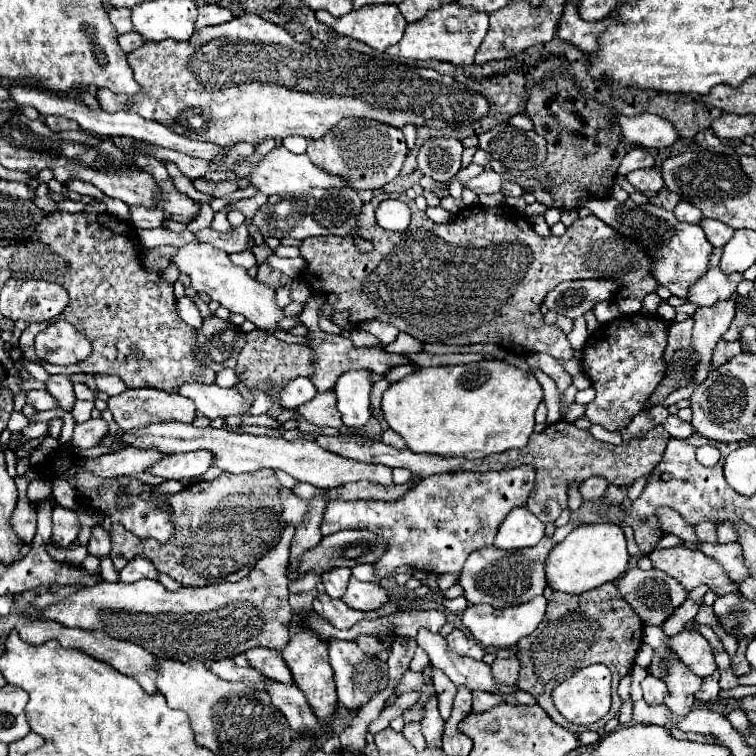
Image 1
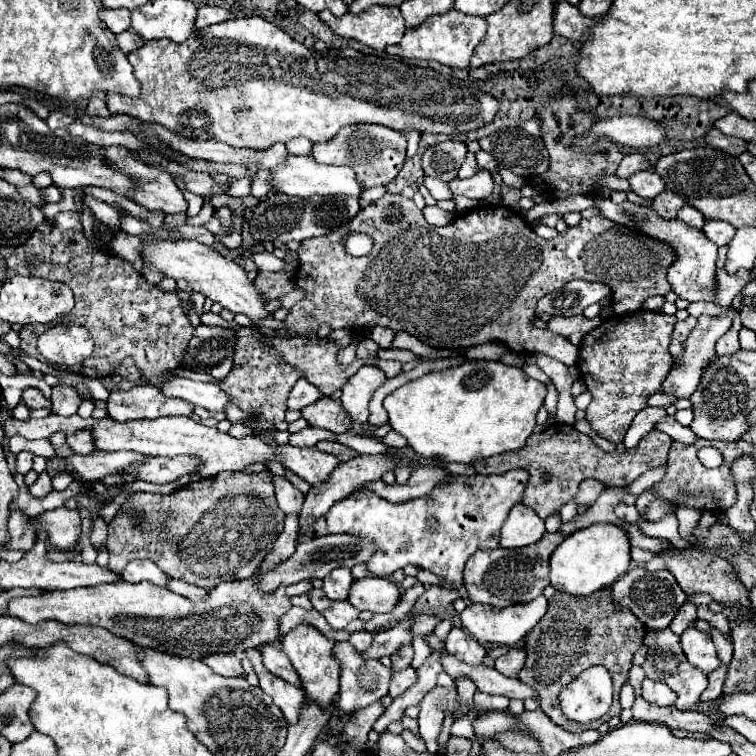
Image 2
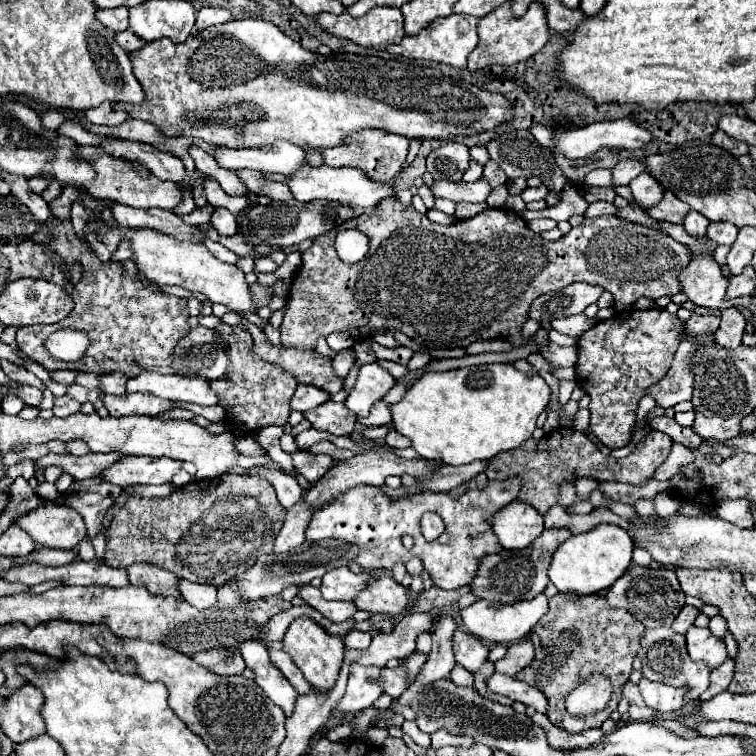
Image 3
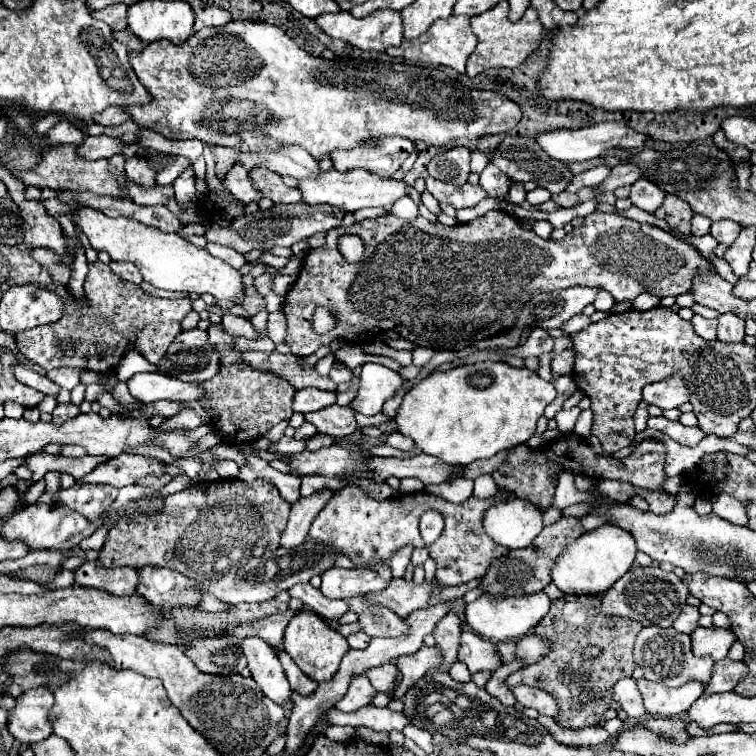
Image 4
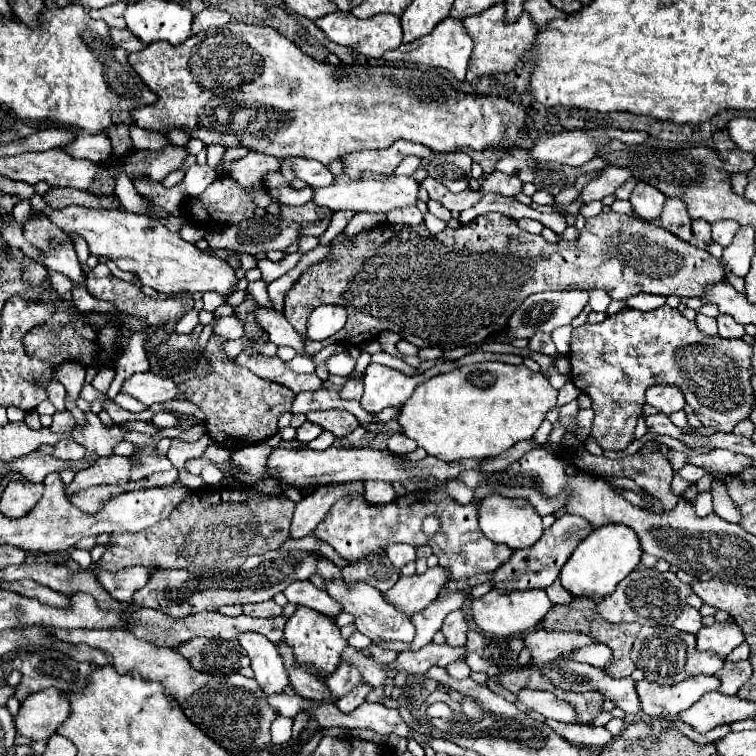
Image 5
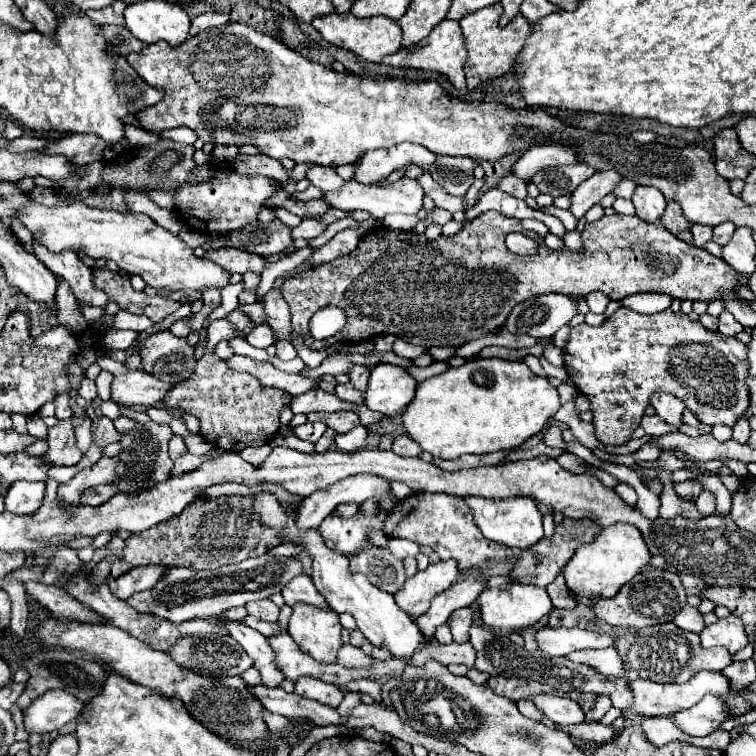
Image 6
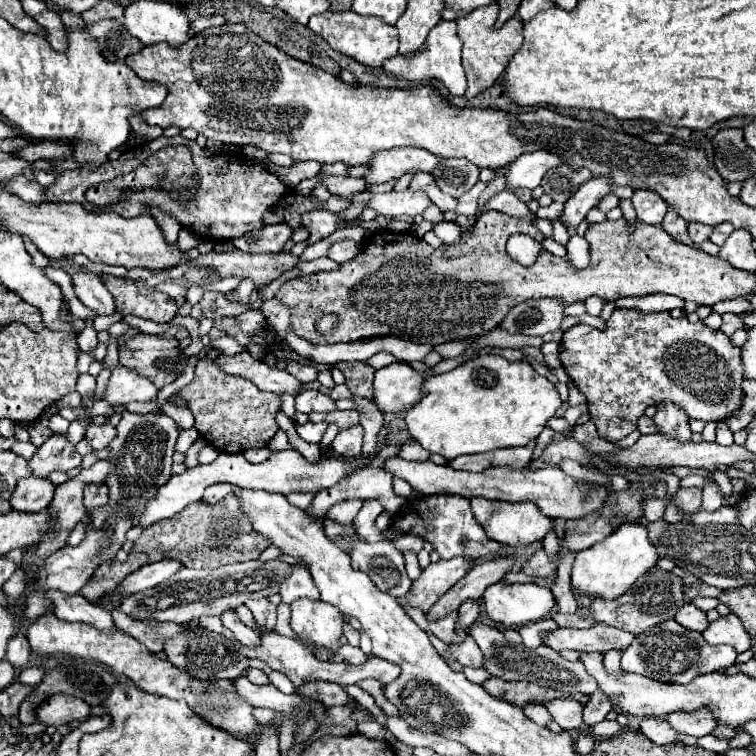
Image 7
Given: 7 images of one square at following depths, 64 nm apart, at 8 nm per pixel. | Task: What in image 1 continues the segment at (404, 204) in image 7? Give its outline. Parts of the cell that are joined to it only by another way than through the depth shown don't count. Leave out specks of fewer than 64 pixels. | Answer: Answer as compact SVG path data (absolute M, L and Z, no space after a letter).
M284 146L274 148L272 152L268 152L264 156L262 162L258 162L256 166L250 166L242 160L236 160L238 168L236 174L242 178L250 178L250 182L266 196L270 194L282 194L282 196L292 196L292 194L308 194L312 188L350 188L348 180L344 180L342 176L324 172L322 168L316 168L316 164L312 164L312 160L308 160L306 154L292 154L288 152Z

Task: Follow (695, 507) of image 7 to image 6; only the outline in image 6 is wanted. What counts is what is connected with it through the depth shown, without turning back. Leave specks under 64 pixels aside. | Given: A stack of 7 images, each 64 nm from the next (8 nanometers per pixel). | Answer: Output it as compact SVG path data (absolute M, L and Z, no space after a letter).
M680 482L680 484L676 484L674 486L674 490L676 490L676 494L684 500L696 500L698 498L698 494L702 492L702 486L698 484L698 482Z

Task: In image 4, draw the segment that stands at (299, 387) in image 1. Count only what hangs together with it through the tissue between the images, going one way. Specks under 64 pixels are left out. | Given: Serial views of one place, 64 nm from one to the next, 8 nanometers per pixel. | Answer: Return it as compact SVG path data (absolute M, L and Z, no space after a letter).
M302 388L302 390L296 390L292 410L300 412L300 414L308 414L308 412L316 412L320 408L328 408L332 404L336 404L334 392L316 390L316 388Z

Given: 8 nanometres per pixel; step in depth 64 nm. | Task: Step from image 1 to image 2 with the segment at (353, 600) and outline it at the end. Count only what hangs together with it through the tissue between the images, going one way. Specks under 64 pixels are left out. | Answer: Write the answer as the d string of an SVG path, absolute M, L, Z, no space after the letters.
M366 576L354 582L348 602L358 610L368 610L372 614L392 612L392 608L400 602L400 588L388 578Z

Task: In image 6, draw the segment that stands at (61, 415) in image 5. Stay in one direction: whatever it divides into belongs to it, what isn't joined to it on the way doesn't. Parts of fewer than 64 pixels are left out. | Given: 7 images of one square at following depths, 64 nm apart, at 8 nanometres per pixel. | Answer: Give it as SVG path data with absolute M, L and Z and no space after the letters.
M60 420L58 426L48 428L46 444L48 444L48 450L42 454L44 464L76 466L82 458L82 452L76 448L76 438L74 438L70 420Z

